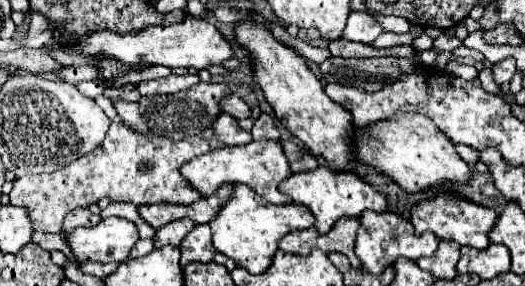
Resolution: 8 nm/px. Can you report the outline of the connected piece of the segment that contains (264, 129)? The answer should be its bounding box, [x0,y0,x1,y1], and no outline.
[251,113,279,141]

